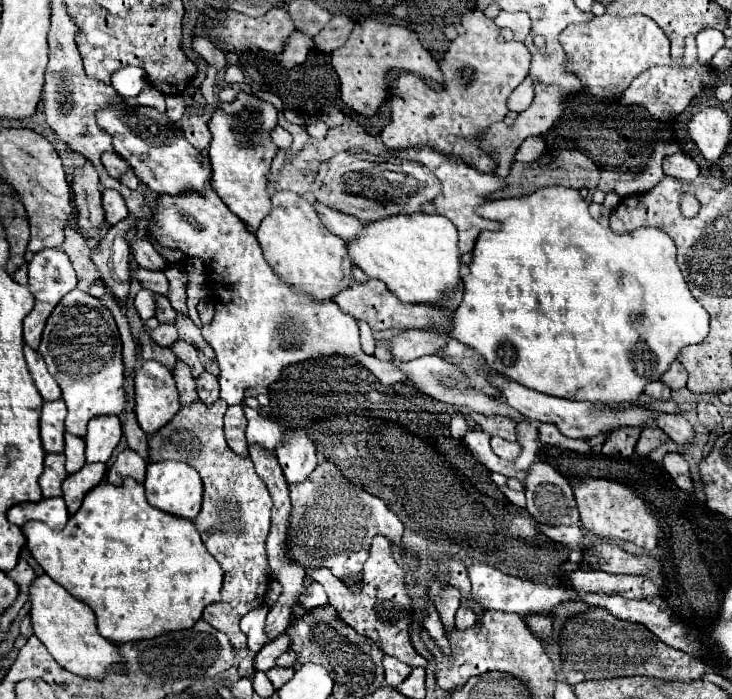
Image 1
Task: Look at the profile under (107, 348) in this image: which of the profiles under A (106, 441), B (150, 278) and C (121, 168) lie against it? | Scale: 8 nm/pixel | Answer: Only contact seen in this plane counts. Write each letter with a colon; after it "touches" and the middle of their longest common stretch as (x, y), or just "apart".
A: touches (97, 416)
B: apart
C: apart

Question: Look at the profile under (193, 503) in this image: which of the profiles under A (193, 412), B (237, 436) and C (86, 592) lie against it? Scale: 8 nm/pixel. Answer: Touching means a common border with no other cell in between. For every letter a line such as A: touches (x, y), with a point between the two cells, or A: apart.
A: touches (196, 472)
B: apart
C: touches (159, 508)

